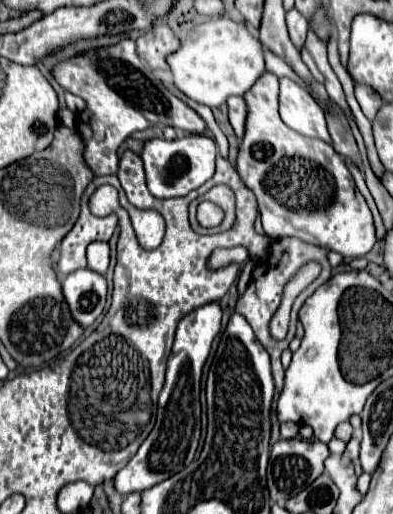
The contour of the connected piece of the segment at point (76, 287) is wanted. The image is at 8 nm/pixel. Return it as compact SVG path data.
M90 268L68 274L62 282L62 294L76 324L88 328L102 314L106 304L106 278Z

